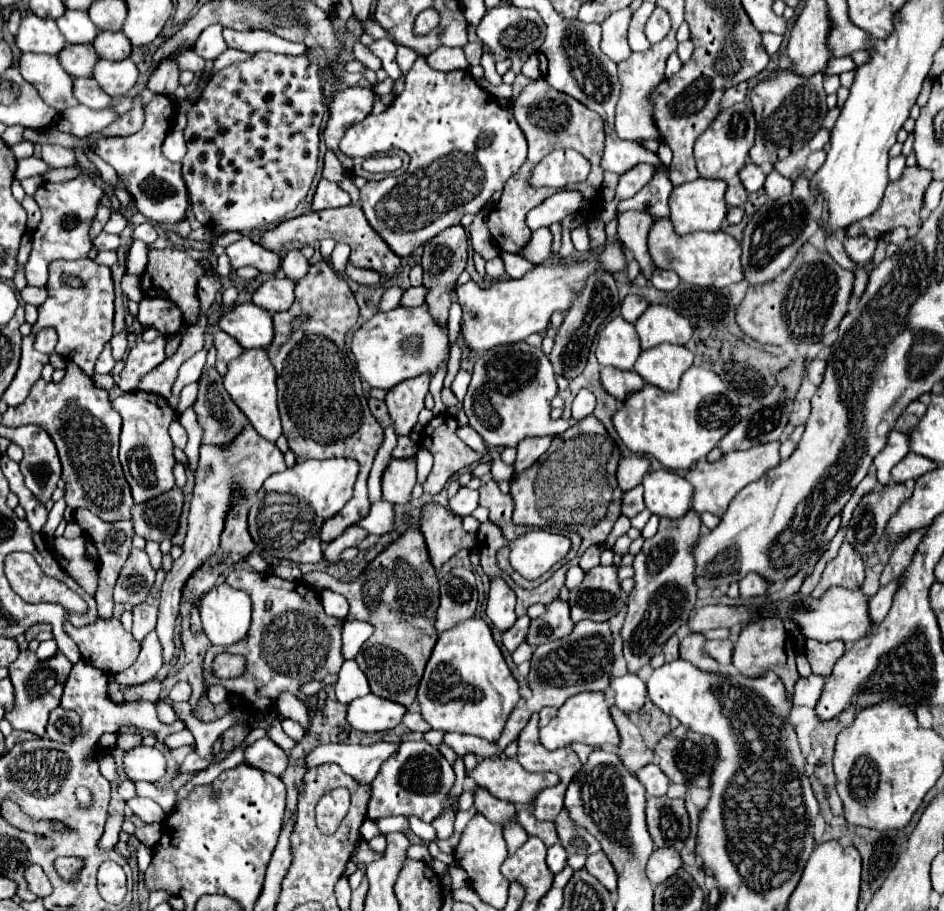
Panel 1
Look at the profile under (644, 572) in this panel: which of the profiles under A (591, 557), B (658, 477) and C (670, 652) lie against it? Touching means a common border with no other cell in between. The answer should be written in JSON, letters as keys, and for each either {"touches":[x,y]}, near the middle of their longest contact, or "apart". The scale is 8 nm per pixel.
{"A":"apart","B":{"touches":[678,518]},"C":{"touches":[667,640]}}

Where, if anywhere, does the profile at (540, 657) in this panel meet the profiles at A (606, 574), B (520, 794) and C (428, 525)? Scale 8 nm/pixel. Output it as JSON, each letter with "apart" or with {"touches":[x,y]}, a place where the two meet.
{"A":{"touches":[592,620]},"B":{"touches":[491,757]},"C":"apart"}

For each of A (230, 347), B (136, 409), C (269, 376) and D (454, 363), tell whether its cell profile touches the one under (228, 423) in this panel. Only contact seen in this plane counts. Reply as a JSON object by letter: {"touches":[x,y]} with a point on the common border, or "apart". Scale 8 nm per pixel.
{"A":{"touches":[217,371]},"B":"apart","C":{"touches":[233,400]},"D":"apart"}

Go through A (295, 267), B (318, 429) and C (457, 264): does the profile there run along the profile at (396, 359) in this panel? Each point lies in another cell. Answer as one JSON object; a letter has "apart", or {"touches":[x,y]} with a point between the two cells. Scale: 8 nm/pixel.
{"A":"apart","B":{"touches":[356,371]},"C":{"touches":[433,316]}}

